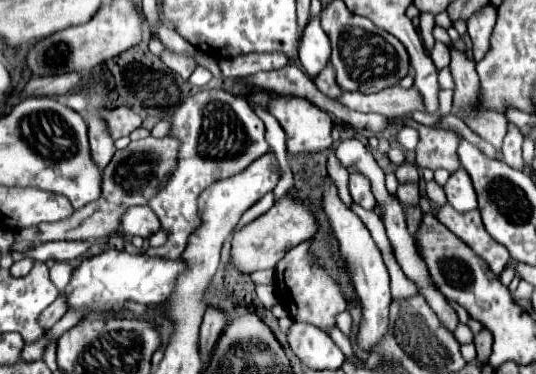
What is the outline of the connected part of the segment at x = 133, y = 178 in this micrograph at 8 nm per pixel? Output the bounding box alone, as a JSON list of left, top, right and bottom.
[16,138,180,244]

